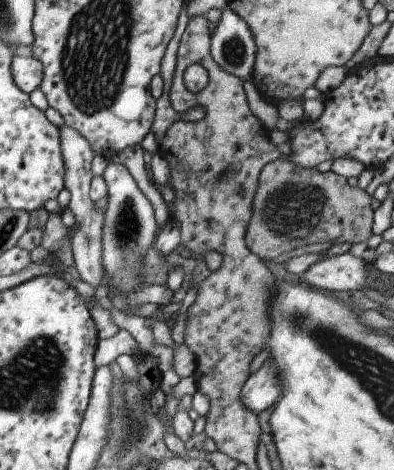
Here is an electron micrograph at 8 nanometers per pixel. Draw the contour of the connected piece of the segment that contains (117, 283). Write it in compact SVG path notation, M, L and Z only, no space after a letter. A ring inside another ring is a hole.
M109 161L102 176L108 187L103 212L105 223L102 228L102 258L106 274L104 286L110 290L116 290L110 294L110 302L114 308L128 315L130 308L142 308L148 302L166 305L174 296L174 292L168 288L167 284L146 284L146 278L148 278L146 258L142 258L142 255L148 254L158 234L154 208L144 192L138 188L124 164ZM134 258L138 262L130 262Z

